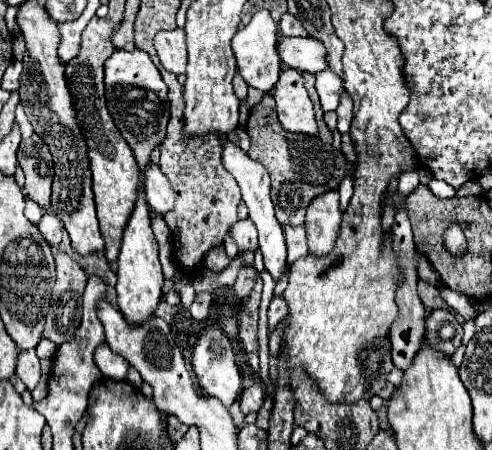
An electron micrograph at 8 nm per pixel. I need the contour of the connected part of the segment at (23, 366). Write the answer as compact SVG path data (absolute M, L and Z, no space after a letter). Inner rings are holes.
M26 350L20 354L18 366L16 366L16 374L20 376L20 380L26 384L28 390L36 388L36 382L40 380L40 358L36 356L36 350Z

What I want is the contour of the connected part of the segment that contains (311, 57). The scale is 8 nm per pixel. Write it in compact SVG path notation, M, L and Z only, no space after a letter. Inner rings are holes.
M282 38L280 40L280 60L288 68L298 72L318 74L328 68L324 44L316 38Z

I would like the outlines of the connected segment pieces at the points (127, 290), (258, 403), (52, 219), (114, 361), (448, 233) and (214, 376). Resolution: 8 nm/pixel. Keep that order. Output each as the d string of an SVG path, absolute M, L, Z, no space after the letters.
M142 184L138 188L138 200L136 200L134 212L132 212L132 216L126 224L124 236L122 236L122 248L120 248L116 264L118 264L118 268L116 268L118 306L122 310L122 314L130 320L130 324L142 324L154 314L156 304L162 296L162 288L164 288L164 276L162 276L162 268L158 262L158 242L152 232L150 208L148 208L146 192L144 192Z
M256 382L248 390L244 390L242 396L240 396L240 408L242 408L242 412L244 414L258 412L262 408L262 404L264 404L264 396L266 396L266 386L262 382Z
M44 212L42 220L38 222L38 228L40 228L40 232L44 234L44 238L50 242L50 246L58 246L58 244L60 244L64 226L62 226L62 222L60 222L54 214Z
M102 344L102 348L96 350L96 364L106 378L112 378L112 380L126 380L128 378L128 370L130 370L128 360L122 358L120 354L112 352L108 348L108 344Z
M450 224L444 234L442 234L442 240L444 240L444 248L454 256L454 258L460 258L464 256L466 252L466 236L464 236L464 230L460 224Z
M212 324L210 328L206 328L202 332L202 336L198 338L198 344L196 344L194 354L192 354L192 368L194 368L194 374L200 382L200 388L208 396L218 398L226 408L230 408L232 402L240 396L242 374L240 374L238 364L236 364L236 352L234 352L234 346L232 346L230 338L222 332L222 328L218 324Z

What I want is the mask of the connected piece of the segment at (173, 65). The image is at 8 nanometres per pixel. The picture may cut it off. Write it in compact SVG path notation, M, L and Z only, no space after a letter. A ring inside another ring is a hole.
M176 28L170 32L158 32L158 36L154 38L154 46L162 66L168 72L176 76L186 74L188 50L186 50L186 34L182 28Z

